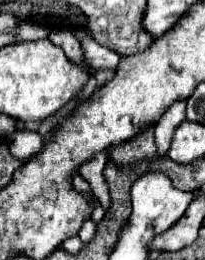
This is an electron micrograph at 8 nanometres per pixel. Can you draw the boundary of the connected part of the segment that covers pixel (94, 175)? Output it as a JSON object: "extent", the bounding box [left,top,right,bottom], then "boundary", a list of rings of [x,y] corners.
{"extent":[78,151,109,209],"boundary":[[[101,151],[101,153],[97,153],[93,159],[89,159],[87,163],[84,163],[78,169],[80,175],[91,183],[91,189],[99,197],[99,201],[103,203],[103,209],[109,207],[109,189],[107,189],[105,179],[103,179],[105,163],[107,163],[107,153]]]}

